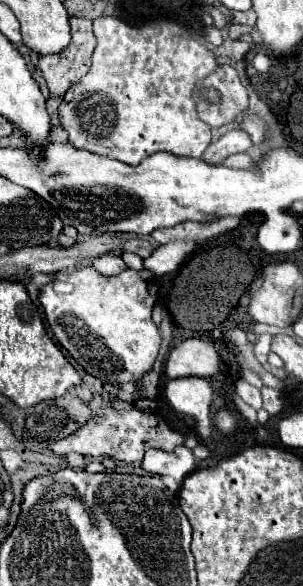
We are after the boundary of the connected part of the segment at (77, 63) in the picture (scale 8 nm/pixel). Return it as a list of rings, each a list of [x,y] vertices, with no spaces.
[[[72,17],[70,25],[72,25],[70,45],[62,53],[40,57],[40,71],[52,95],[64,95],[70,85],[78,83],[82,75],[88,73],[92,63],[90,19]]]

